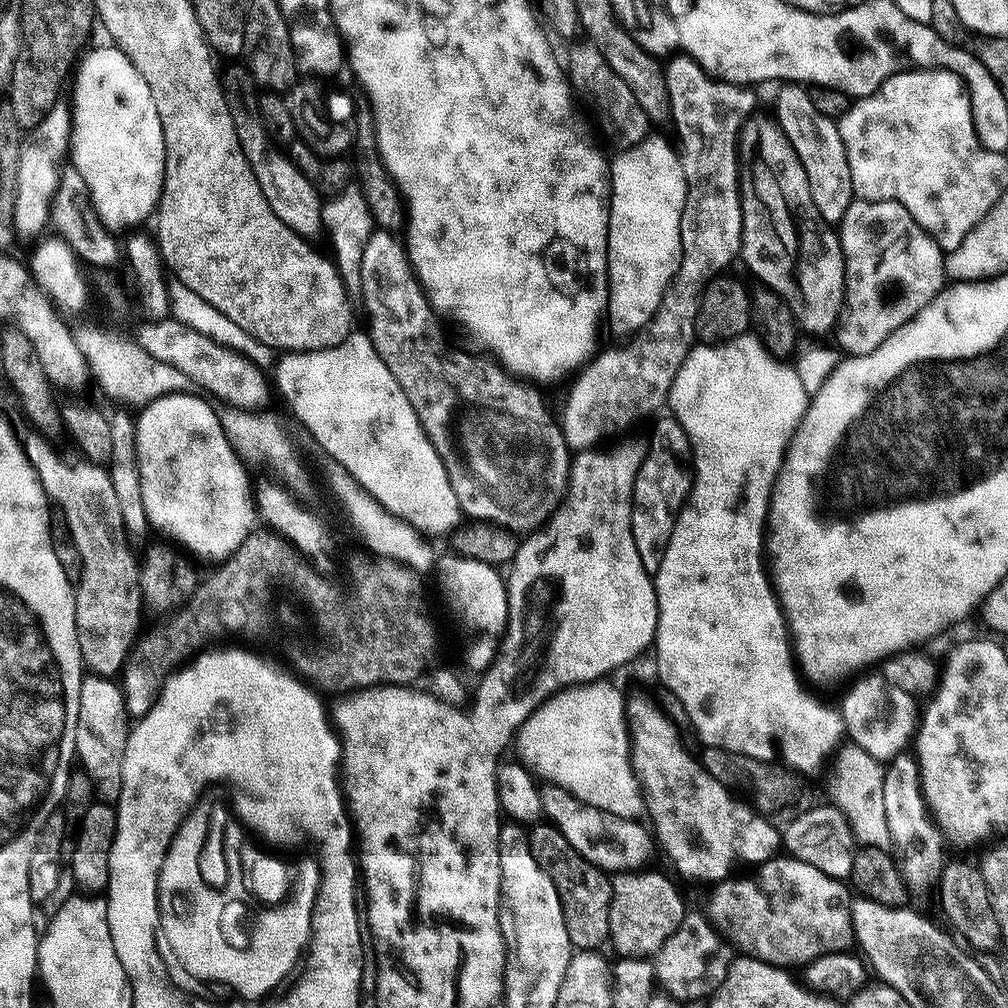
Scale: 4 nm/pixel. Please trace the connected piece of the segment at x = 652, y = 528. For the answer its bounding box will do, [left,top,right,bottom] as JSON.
[632,414,694,574]

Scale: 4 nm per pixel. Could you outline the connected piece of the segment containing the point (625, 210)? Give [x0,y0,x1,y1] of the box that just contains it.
[608,134,688,334]

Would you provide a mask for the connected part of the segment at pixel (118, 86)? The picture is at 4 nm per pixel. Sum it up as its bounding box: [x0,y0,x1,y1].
[70,46,160,229]

